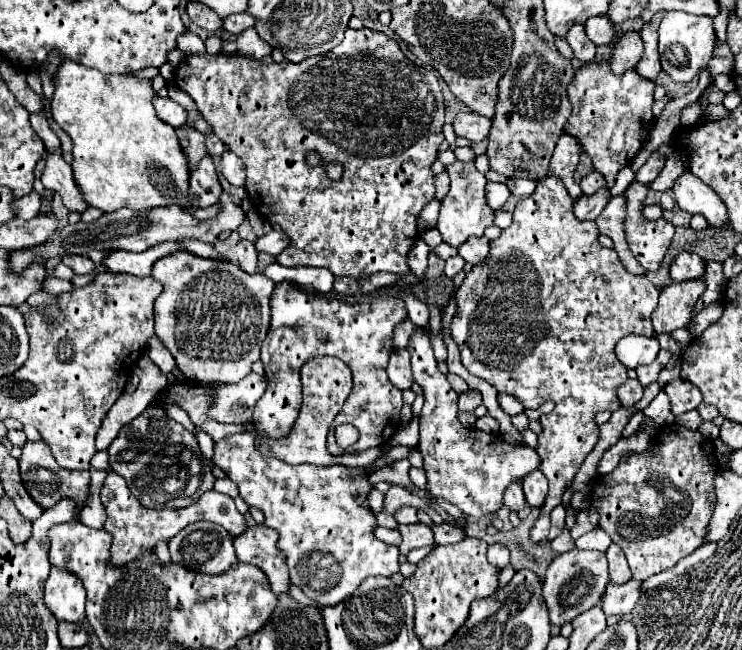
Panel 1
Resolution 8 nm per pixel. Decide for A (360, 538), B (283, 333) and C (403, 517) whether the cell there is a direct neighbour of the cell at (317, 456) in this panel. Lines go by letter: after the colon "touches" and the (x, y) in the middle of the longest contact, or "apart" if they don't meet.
A: touches (303, 462)
B: touches (334, 417)
C: apart

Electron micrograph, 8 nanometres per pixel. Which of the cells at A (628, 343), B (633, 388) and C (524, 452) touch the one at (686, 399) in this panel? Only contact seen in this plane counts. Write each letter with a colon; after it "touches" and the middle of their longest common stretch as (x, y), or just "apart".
A: apart
B: apart
C: apart

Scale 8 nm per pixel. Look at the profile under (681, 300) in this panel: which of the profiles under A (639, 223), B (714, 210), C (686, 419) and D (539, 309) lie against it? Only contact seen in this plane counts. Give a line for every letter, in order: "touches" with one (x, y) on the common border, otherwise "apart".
A: apart
B: apart
C: apart
D: touches (653, 311)

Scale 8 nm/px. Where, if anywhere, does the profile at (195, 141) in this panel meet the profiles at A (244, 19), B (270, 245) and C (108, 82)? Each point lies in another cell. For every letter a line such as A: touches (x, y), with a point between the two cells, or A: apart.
A: apart
B: apart
C: touches (182, 150)

